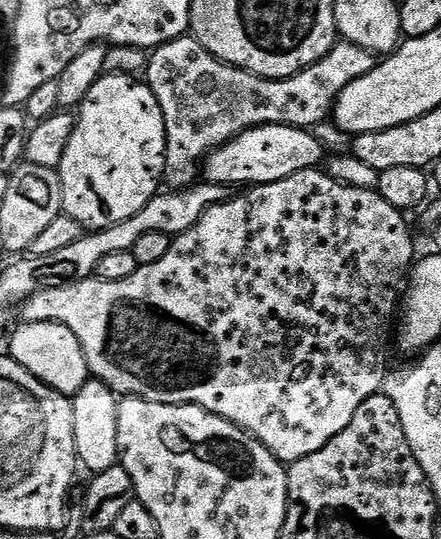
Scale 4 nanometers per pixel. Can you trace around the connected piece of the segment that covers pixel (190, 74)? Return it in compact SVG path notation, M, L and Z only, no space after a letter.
M192 36L177 38L157 47L149 54L149 65L145 68L144 77L155 100L159 100L159 108L165 121L164 185L170 191L189 189L198 181L199 163L208 158L213 150L227 144L232 138L239 137L245 130L256 126L294 126L300 130L309 130L324 123L330 117L333 103L341 95L343 88L347 88L347 84L351 84L359 76L367 76L367 72L374 70L377 64L378 59L369 50L341 40L329 49L327 56L289 78L261 78L258 74L219 61Z

